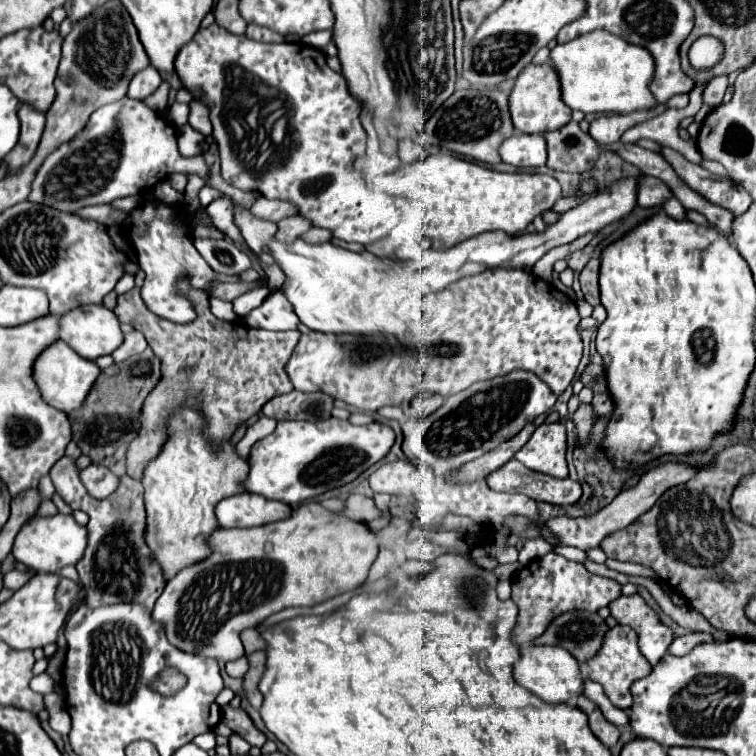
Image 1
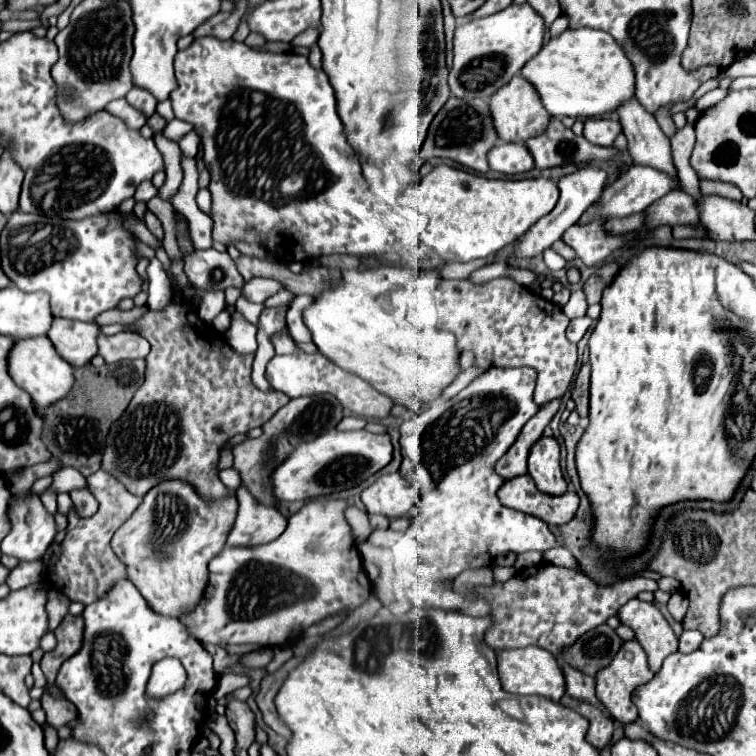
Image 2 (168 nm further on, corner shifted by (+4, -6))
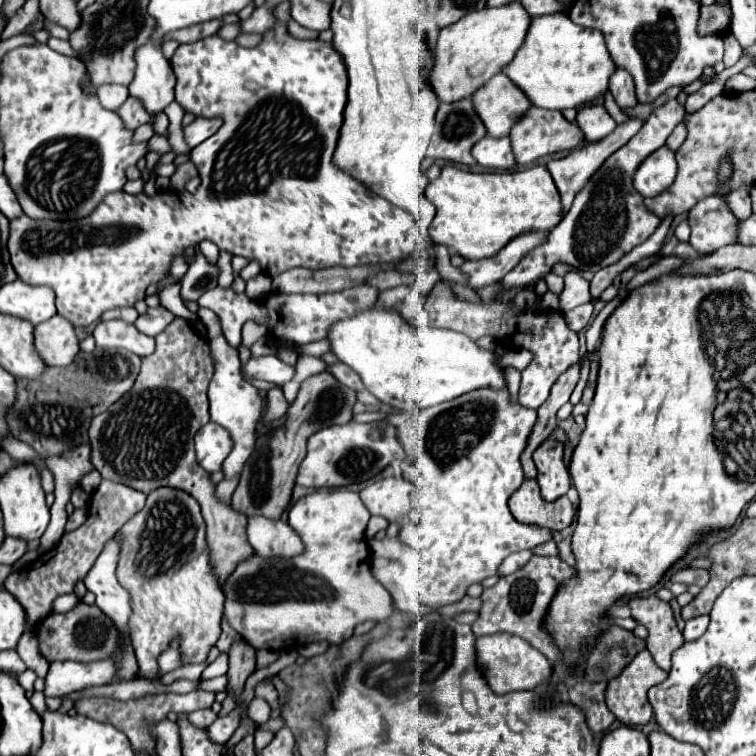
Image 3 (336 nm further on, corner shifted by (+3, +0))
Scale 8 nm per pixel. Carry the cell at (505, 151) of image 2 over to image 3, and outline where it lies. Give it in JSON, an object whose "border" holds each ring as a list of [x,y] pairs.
{"border":[[[486,136],[472,148],[472,156],[478,160],[478,164],[500,168],[500,170],[510,170],[510,168],[516,168],[518,164],[512,152],[510,138]]]}

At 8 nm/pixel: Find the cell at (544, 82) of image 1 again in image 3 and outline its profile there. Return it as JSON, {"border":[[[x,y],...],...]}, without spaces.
{"border":[[[496,74],[472,96],[476,112],[484,120],[490,136],[502,138],[510,134],[510,128],[532,108],[528,96],[512,86],[506,74]]]}

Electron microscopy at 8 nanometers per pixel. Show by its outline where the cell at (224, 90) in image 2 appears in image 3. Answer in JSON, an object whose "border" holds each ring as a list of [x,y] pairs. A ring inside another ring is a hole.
{"border":[[[276,22],[274,30],[268,30],[264,34],[264,42],[256,48],[242,48],[236,42],[226,42],[220,36],[208,36],[192,44],[180,44],[174,56],[170,58],[172,70],[178,78],[176,84],[176,102],[184,108],[184,112],[194,114],[196,118],[220,118],[222,126],[214,136],[198,144],[198,172],[202,178],[202,184],[196,194],[184,192],[178,194],[174,190],[170,192],[156,192],[156,196],[148,198],[146,194],[136,194],[130,196],[124,190],[108,194],[98,208],[84,218],[78,220],[34,220],[28,218],[26,214],[10,220],[10,238],[8,238],[8,252],[12,258],[12,266],[18,274],[20,280],[32,284],[32,286],[50,286],[56,294],[56,306],[58,314],[68,318],[74,326],[88,326],[100,320],[100,316],[106,310],[118,308],[118,306],[134,306],[136,300],[144,298],[144,292],[150,284],[156,284],[164,274],[170,270],[170,260],[176,254],[184,254],[186,248],[198,246],[202,240],[212,240],[220,250],[228,250],[234,256],[244,256],[248,260],[258,260],[262,266],[262,272],[266,274],[280,274],[284,270],[290,270],[292,266],[308,266],[308,268],[320,268],[320,266],[358,266],[358,264],[392,264],[400,262],[408,256],[414,254],[420,242],[420,226],[416,218],[394,206],[392,202],[376,196],[370,192],[362,182],[352,178],[348,172],[340,170],[332,162],[332,154],[336,148],[338,132],[342,126],[342,112],[346,104],[346,86],[348,86],[348,76],[344,72],[344,62],[340,62],[340,54],[330,48],[330,44],[320,42],[320,40],[296,40],[288,34],[288,30],[280,30],[280,22]],[[214,178],[224,178],[224,194],[216,196],[216,180]]]}

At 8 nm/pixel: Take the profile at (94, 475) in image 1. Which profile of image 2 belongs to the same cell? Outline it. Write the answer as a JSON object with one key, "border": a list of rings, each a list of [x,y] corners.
{"border":[[[83,488],[83,490],[73,490],[69,492],[71,498],[73,498],[73,504],[75,504],[75,510],[79,512],[79,516],[83,518],[89,518],[97,512],[97,500],[95,496],[89,492],[89,488]]]}

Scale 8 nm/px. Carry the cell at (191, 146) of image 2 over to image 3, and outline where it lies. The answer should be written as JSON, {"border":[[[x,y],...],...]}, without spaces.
{"border":[[[196,118],[190,126],[184,128],[184,138],[186,138],[186,144],[190,148],[196,148],[200,142],[204,142],[206,138],[210,138],[216,130],[220,128],[220,120],[204,120],[204,118]]]}

